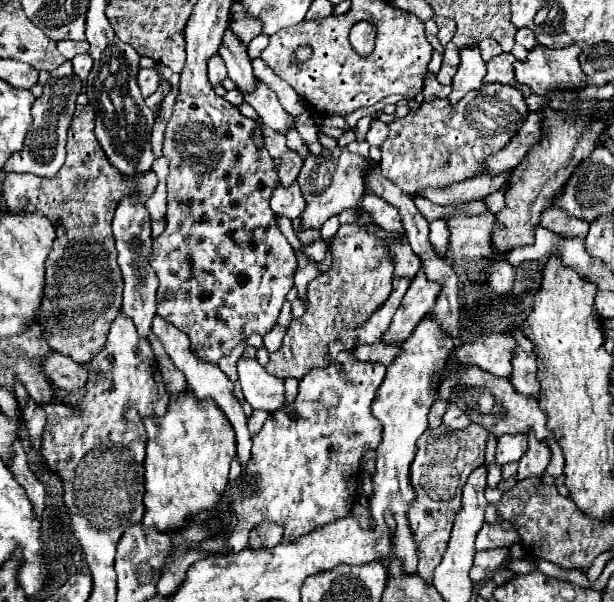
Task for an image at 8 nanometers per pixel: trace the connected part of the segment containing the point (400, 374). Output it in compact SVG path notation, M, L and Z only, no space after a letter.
M429 317L425 323L417 325L411 337L403 343L401 355L393 361L393 365L387 369L387 375L377 389L377 395L373 399L373 415L383 425L383 439L377 447L377 471L373 475L373 497L369 499L371 505L371 517L375 523L375 531L387 533L389 527L385 523L385 511L391 511L397 527L393 529L391 539L391 553L393 557L381 559L385 567L389 567L395 559L403 559L403 571L415 575L417 573L417 541L413 537L407 509L415 501L415 489L411 487L411 463L417 453L417 439L427 431L427 413L433 401L437 399L435 385L437 377L445 367L445 359L453 351L453 339L445 335L439 325Z

